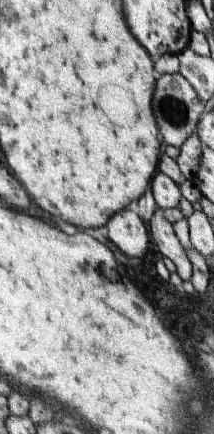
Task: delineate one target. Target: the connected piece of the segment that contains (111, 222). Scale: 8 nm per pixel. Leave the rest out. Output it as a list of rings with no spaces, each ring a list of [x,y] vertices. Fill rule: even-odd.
[[[123,209],[107,221],[108,236],[122,253],[142,258],[151,244],[150,231],[137,210]]]

